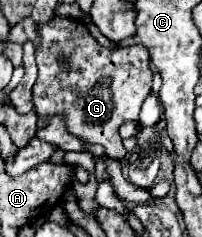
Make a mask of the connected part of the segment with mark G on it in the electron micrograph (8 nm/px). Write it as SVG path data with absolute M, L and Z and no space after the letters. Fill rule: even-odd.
M54 16L40 26L42 42L36 48L38 80L34 84L34 108L40 116L64 114L68 130L90 144L102 144L106 154L122 160L126 150L118 134L118 126L126 120L138 120L140 106L152 90L152 70L148 48L132 46L110 50L100 46L86 24L74 18ZM60 60L68 60L72 68L64 72Z

